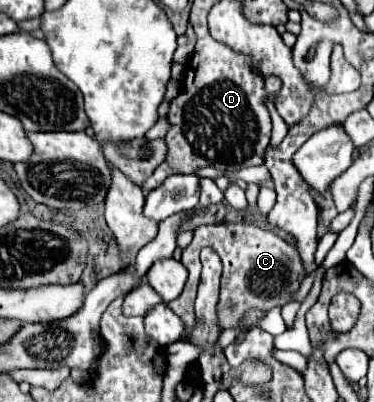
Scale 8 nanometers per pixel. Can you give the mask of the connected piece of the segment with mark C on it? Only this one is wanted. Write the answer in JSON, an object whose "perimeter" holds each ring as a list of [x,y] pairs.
{"perimeter":[[[219,223],[219,225],[201,225],[195,229],[195,237],[189,247],[183,251],[181,261],[187,267],[188,278],[181,295],[167,305],[175,311],[185,327],[187,337],[195,327],[194,301],[200,281],[200,251],[201,247],[211,247],[223,261],[221,273],[221,297],[219,297],[219,325],[223,329],[235,327],[237,321],[249,309],[271,309],[271,305],[285,305],[293,291],[299,289],[303,281],[303,265],[297,255],[297,249],[277,237],[269,229],[261,229],[249,223]]]}

